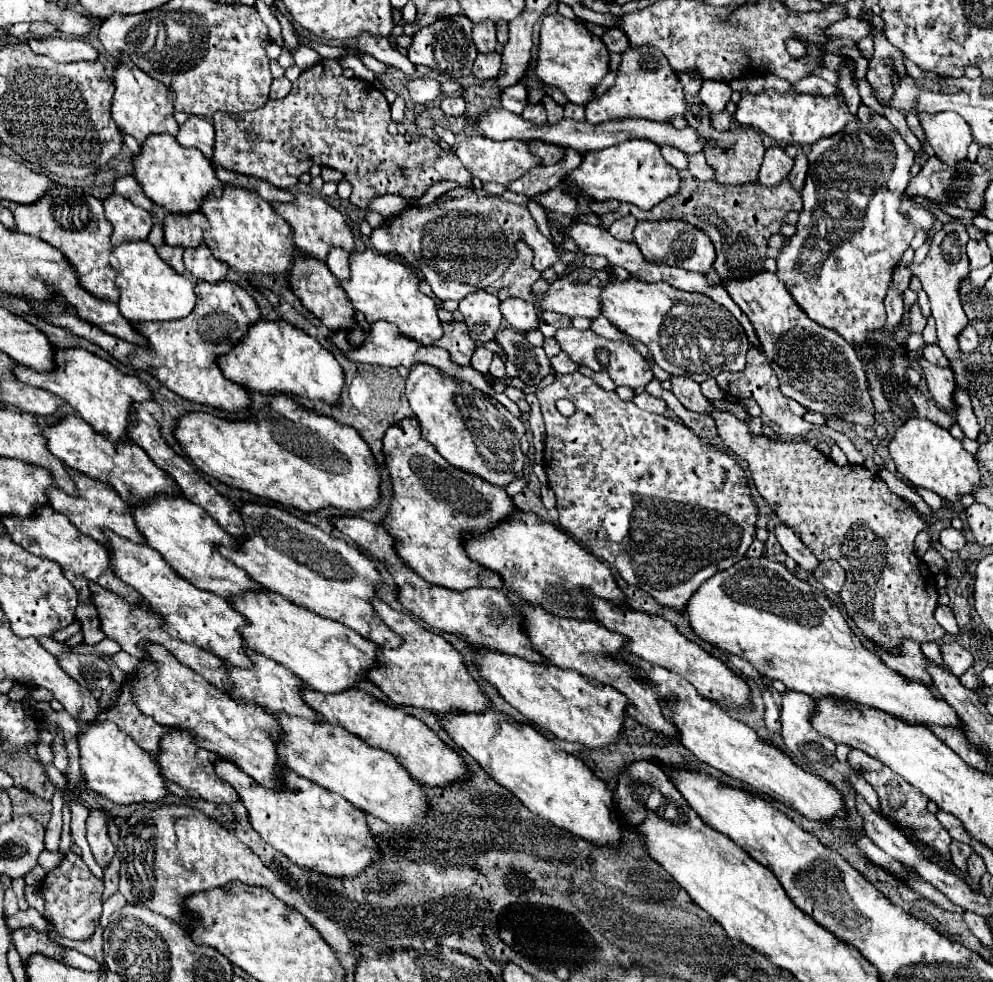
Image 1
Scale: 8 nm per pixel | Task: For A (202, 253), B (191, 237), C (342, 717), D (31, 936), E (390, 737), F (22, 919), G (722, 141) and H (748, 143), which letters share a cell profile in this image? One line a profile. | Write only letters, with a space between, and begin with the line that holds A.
A
B
C E
D
F
G H

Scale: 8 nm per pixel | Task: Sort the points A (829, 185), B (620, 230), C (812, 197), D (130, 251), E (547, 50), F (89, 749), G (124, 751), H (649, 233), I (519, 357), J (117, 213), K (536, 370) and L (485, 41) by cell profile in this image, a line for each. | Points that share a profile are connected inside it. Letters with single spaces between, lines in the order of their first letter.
A C
B
D
E
F G
H
I K
J
L

